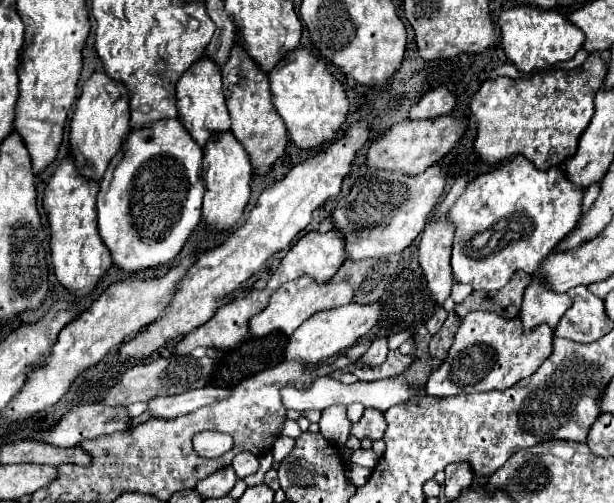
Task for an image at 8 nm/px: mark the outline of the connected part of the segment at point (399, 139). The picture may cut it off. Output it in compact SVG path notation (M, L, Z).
M440 115L434 119L416 119L402 121L384 131L368 149L366 165L368 169L402 169L404 173L416 175L426 171L426 167L438 163L448 155L454 145L464 137L468 125L456 115Z

